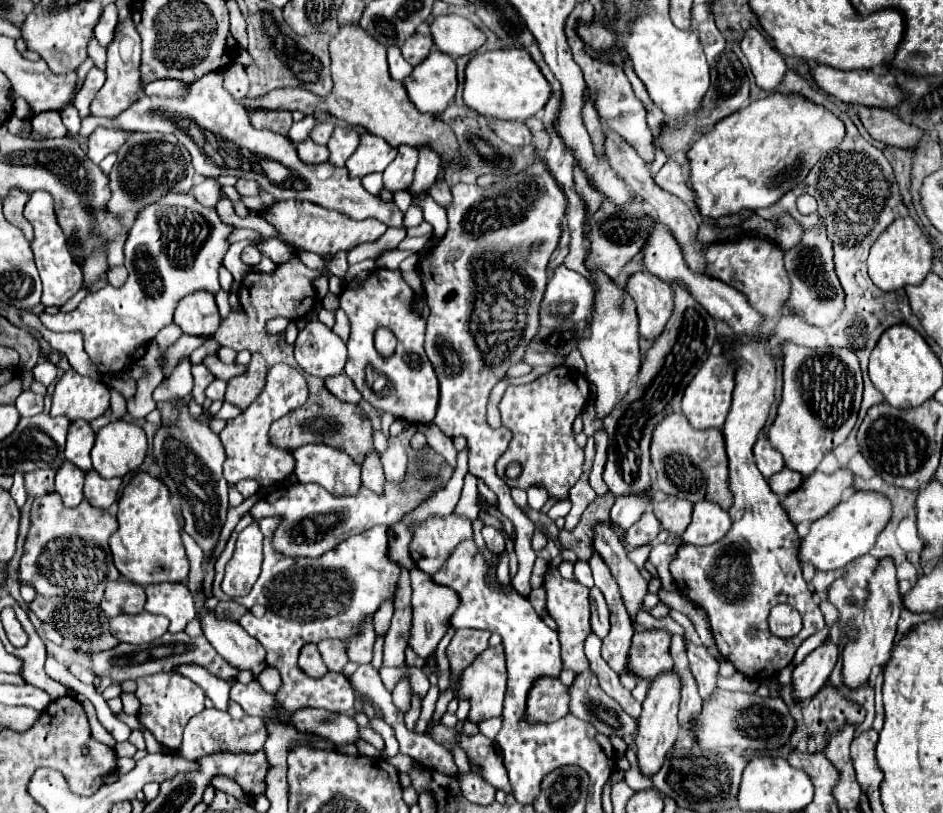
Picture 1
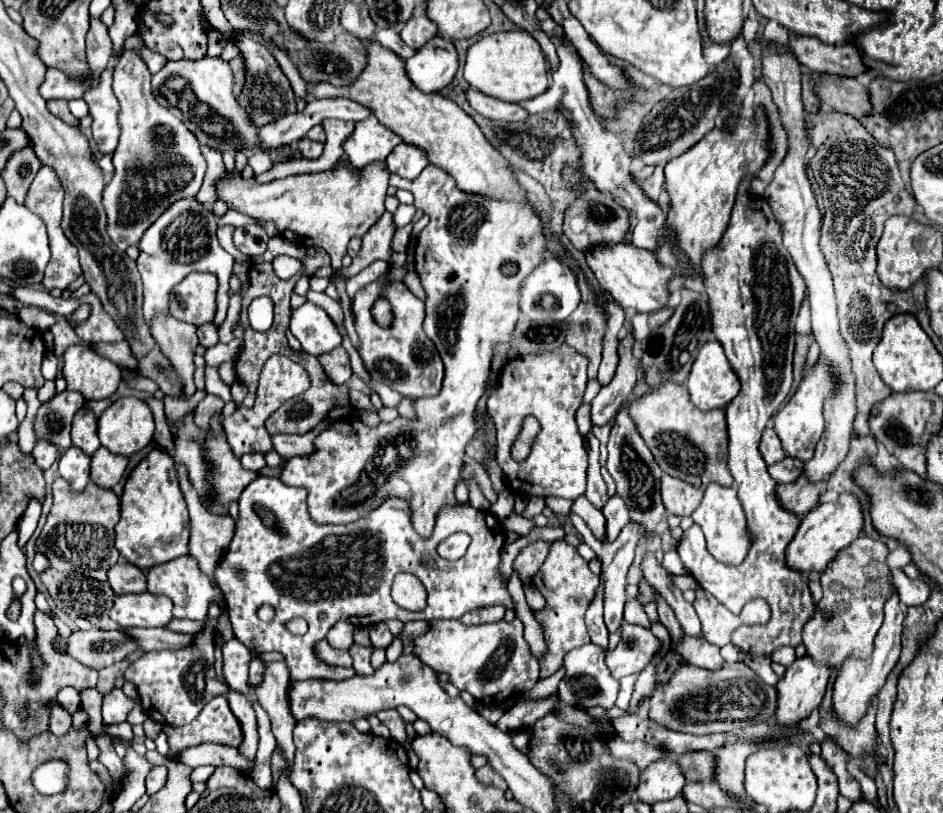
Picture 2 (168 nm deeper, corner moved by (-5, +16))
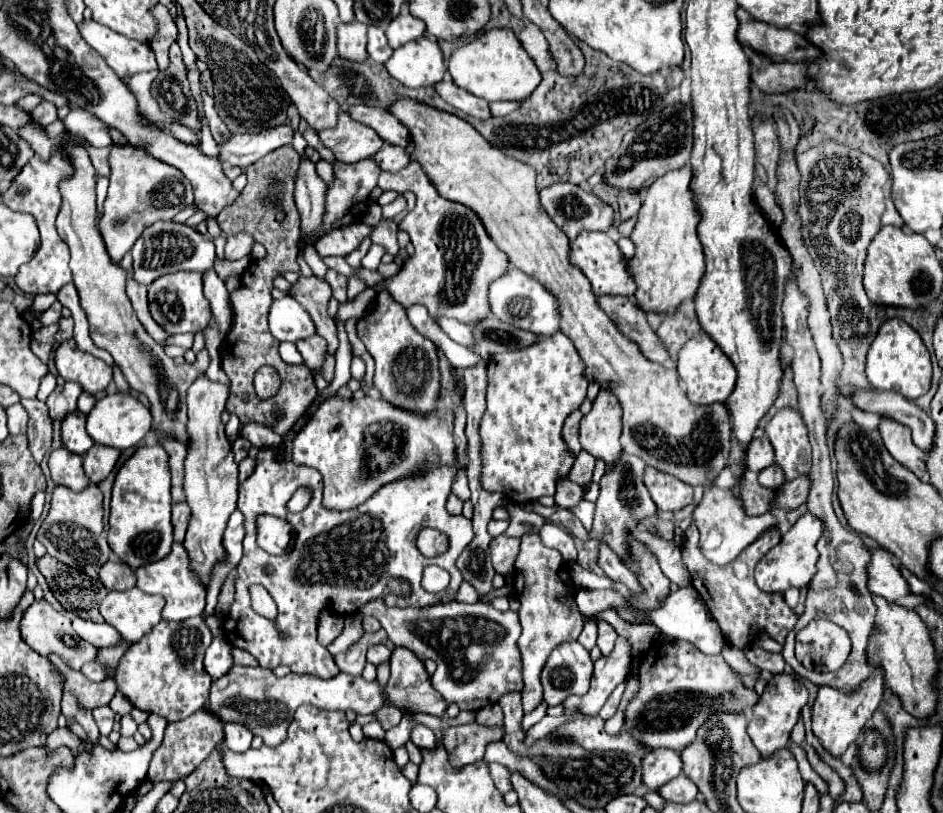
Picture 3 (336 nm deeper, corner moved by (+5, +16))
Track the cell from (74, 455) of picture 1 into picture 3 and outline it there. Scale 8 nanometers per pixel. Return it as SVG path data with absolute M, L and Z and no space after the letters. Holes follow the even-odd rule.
M70 412L62 420L62 444L74 454L84 454L94 442L86 432L86 416L82 412Z

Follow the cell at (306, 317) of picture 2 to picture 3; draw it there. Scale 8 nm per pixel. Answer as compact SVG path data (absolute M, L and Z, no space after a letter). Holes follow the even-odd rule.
M284 296L272 302L268 312L268 322L270 322L270 332L278 340L296 342L302 338L310 338L310 334L316 334L310 316L292 296Z

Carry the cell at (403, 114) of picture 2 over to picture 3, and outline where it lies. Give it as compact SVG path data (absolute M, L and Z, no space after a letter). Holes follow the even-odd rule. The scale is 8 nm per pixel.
M410 100L398 104L398 108L390 108L390 112L410 130L414 160L426 168L438 192L476 212L488 236L508 256L510 264L536 278L556 298L560 332L574 342L586 366L586 380L596 380L602 390L612 392L620 402L624 424L620 440L624 452L642 458L648 466L672 474L690 486L712 484L720 470L728 466L730 456L732 426L726 406L692 404L676 370L646 360L638 344L626 338L606 312L598 308L590 282L568 262L568 238L546 216L538 200L534 168L502 154L454 114L422 108L422 104L410 104Z

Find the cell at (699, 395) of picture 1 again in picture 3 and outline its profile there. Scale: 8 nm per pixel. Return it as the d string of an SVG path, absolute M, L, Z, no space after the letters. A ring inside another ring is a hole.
M704 332L698 340L692 338L682 346L682 350L678 354L678 376L686 384L686 392L690 396L690 402L694 402L694 404L726 402L736 384L734 364L722 352L722 348L718 348L718 344L714 344L714 340Z

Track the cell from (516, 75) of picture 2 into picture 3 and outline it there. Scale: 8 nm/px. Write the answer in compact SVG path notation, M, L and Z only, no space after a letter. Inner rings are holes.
M494 28L478 36L466 46L460 46L452 52L448 60L448 72L456 86L474 92L488 102L494 100L526 100L542 80L542 74L530 54L522 48L520 40L512 30Z

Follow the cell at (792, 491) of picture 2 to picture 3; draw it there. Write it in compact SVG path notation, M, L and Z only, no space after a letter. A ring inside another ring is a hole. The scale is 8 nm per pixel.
M748 470L744 472L734 494L742 500L744 512L748 516L760 516L760 514L770 512L770 496L774 496L774 490L762 488L756 480L756 474L752 474L752 472L748 472Z

